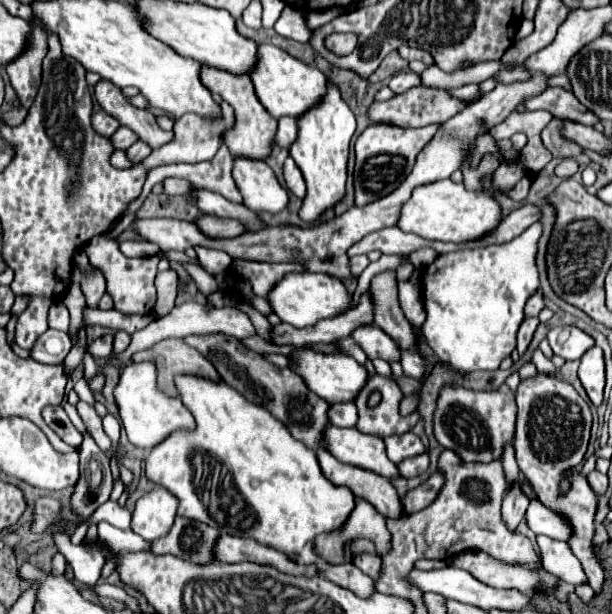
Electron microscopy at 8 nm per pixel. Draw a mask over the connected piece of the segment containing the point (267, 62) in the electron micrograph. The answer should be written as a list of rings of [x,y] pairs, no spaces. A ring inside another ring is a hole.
[[[258,44],[258,60],[256,68],[250,72],[250,78],[254,82],[258,100],[274,118],[282,116],[298,118],[300,114],[316,106],[326,94],[326,76],[318,68],[304,64],[302,60],[290,56],[288,52],[272,44]]]

